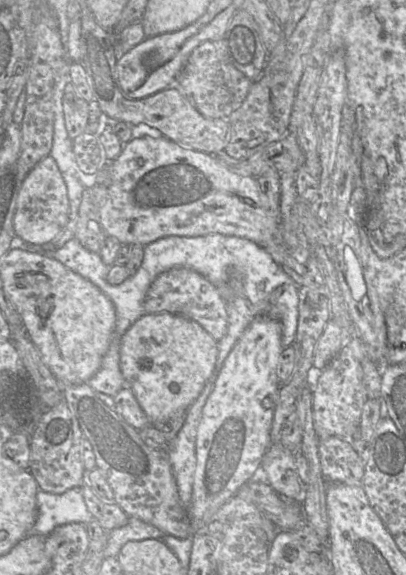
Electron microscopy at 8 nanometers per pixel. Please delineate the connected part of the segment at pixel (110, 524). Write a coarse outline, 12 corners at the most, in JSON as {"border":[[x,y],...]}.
{"border":[[87,480],[80,486],[89,513],[107,532],[129,516],[98,497]]}

